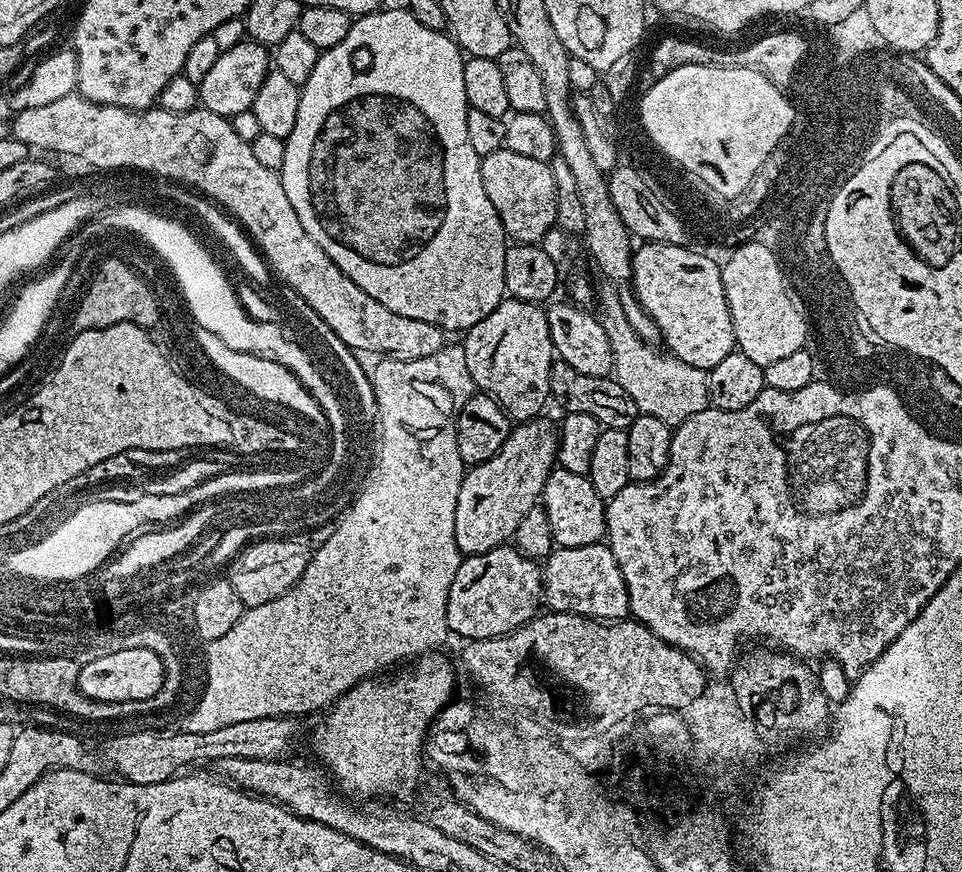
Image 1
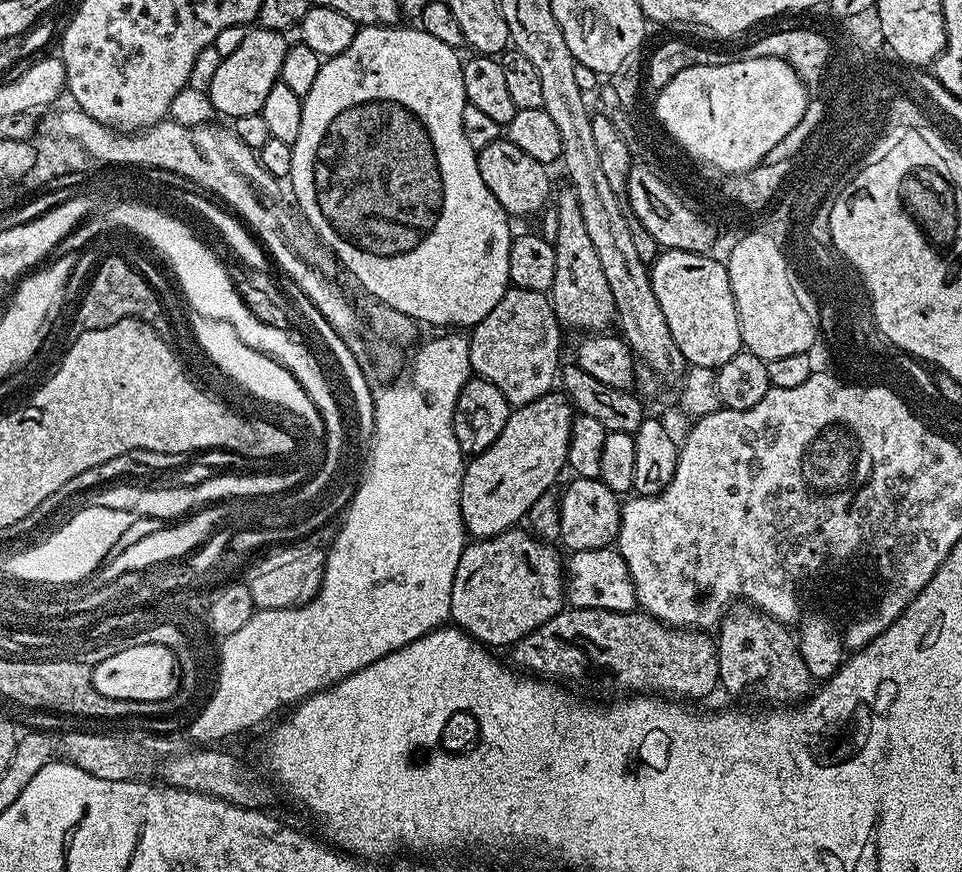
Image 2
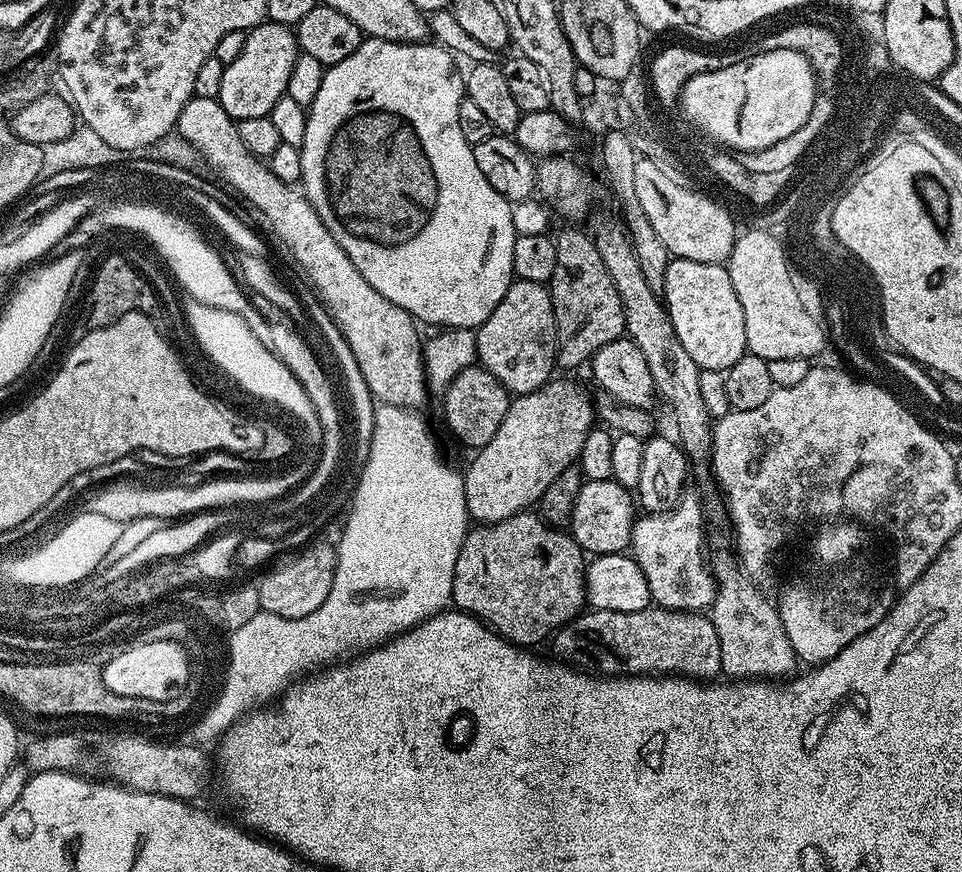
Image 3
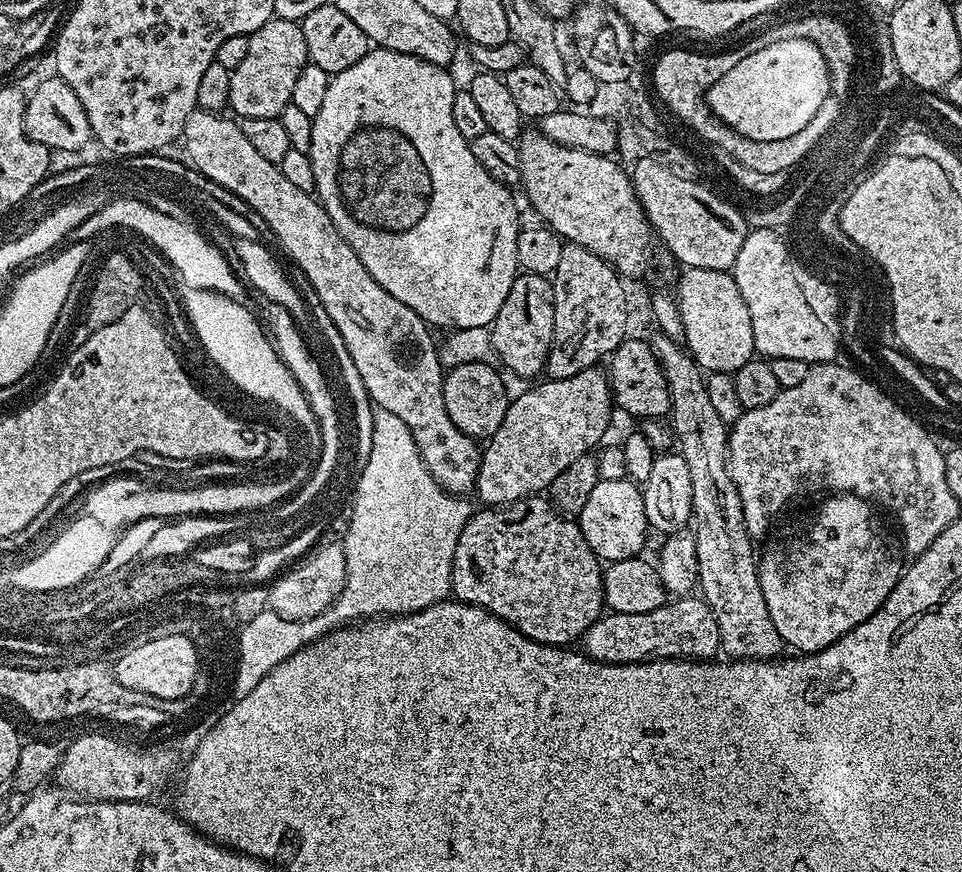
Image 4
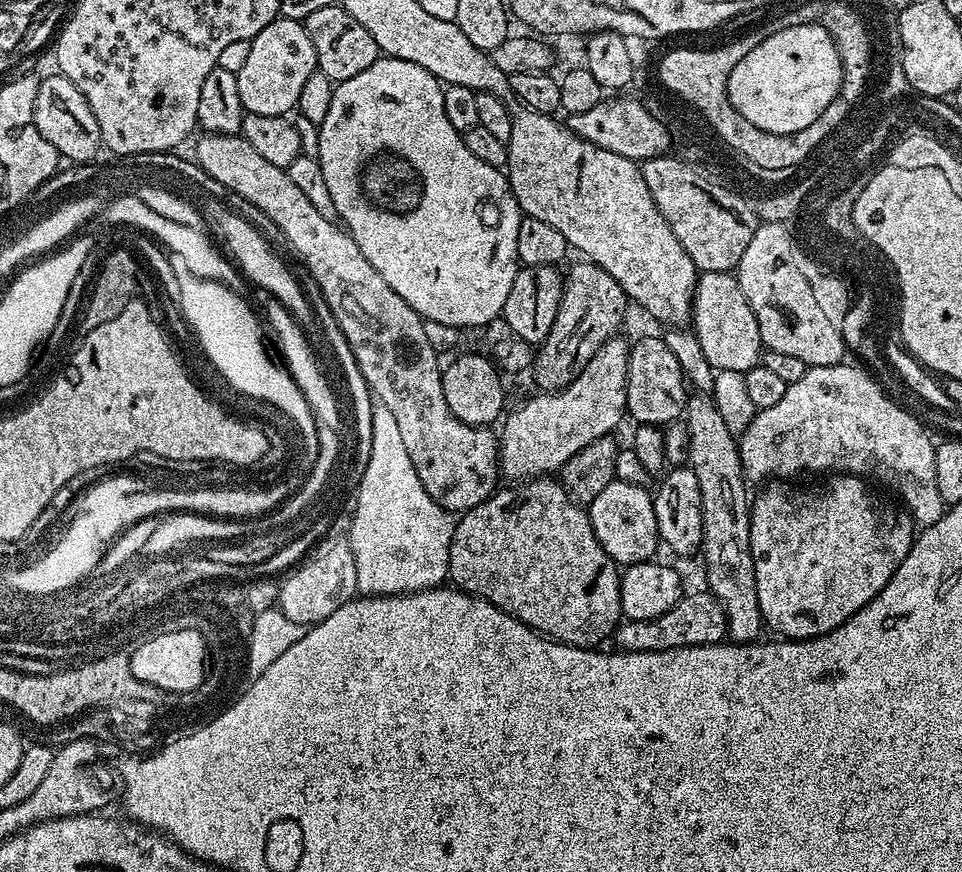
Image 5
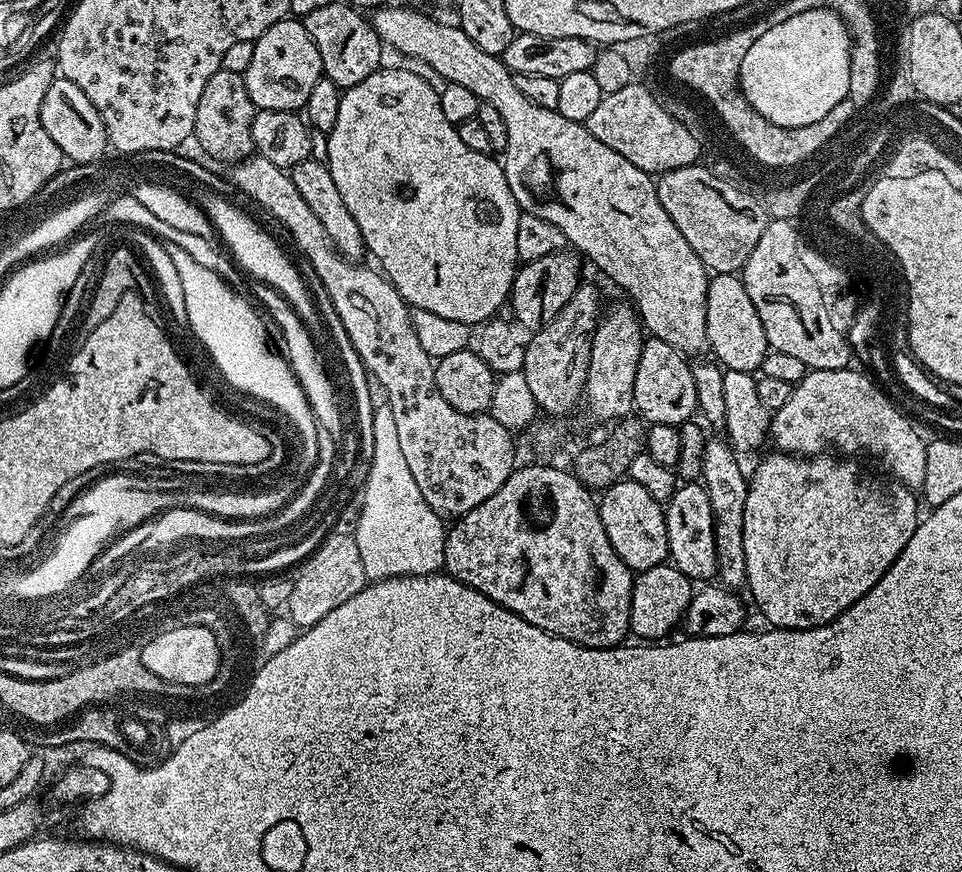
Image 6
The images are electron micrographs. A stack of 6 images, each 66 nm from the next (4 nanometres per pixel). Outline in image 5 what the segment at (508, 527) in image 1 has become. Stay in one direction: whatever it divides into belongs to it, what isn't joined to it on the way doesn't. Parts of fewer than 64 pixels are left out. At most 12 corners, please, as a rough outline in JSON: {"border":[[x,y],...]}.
{"border":[[617,334],[568,386],[503,417],[499,471],[559,473],[628,411]]}

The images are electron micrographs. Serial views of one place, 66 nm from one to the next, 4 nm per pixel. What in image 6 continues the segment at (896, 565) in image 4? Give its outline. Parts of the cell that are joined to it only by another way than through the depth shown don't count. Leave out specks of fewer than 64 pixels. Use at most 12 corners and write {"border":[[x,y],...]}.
{"border":[[836,454],[768,456],[742,522],[773,628],[837,620],[918,523]]}

